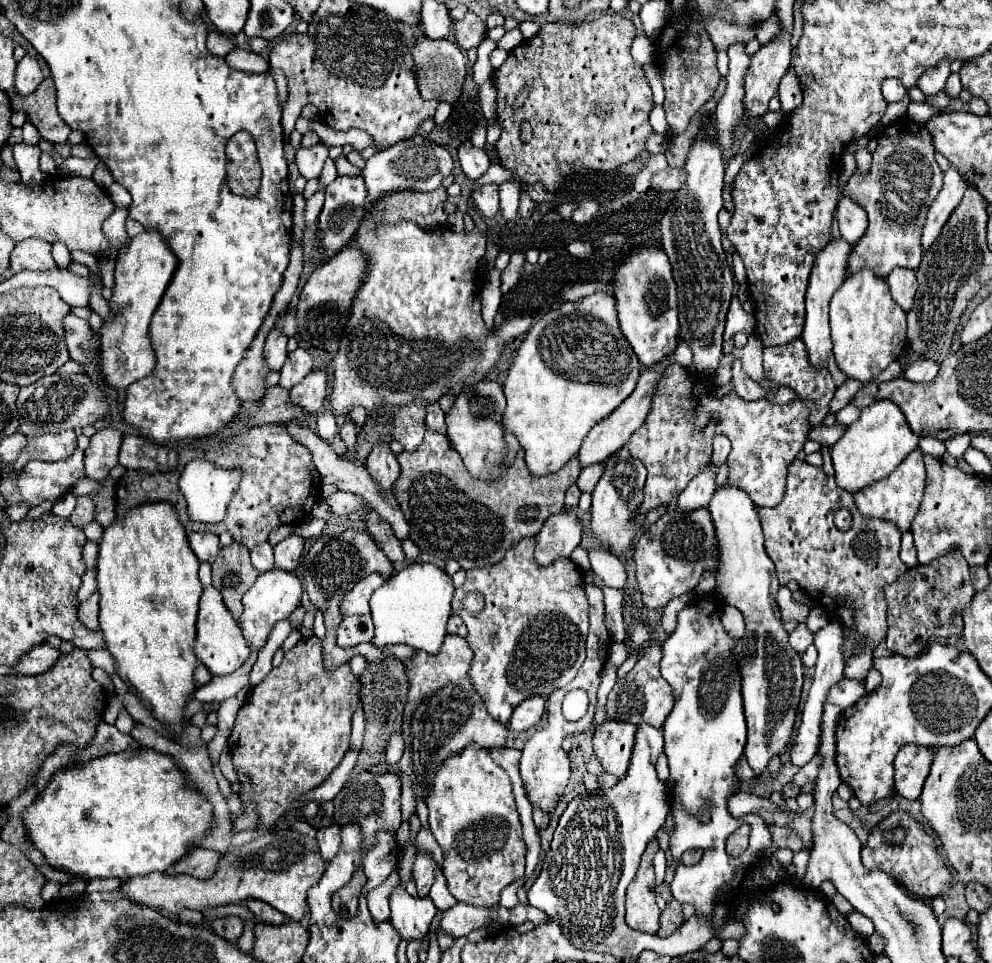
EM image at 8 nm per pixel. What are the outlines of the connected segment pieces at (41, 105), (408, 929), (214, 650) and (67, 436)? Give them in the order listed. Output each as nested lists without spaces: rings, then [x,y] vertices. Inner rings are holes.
[[[43,79],[43,83],[37,87],[31,95],[13,95],[11,97],[13,111],[25,111],[29,121],[39,129],[41,139],[57,145],[67,143],[67,137],[71,133],[71,127],[59,117],[57,105],[55,105],[55,85],[51,79]]]
[[[397,887],[391,895],[389,921],[397,929],[403,941],[423,939],[437,913],[437,907],[427,897],[411,897],[403,887]]]
[[[205,587],[197,615],[197,637],[195,637],[197,659],[211,671],[211,675],[229,675],[249,659],[249,653],[251,649],[241,633],[241,627],[225,609],[221,593],[215,587]]]
[[[63,431],[57,435],[37,435],[27,437],[27,447],[21,451],[17,461],[5,465],[1,473],[15,475],[21,473],[21,467],[25,467],[29,461],[61,461],[69,457],[77,447],[77,435],[75,431]]]

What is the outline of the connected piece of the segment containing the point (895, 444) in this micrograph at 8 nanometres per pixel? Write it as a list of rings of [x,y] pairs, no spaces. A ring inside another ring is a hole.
[[[879,401],[861,411],[861,417],[847,427],[845,435],[831,447],[831,457],[835,465],[835,481],[841,489],[851,495],[859,493],[867,485],[885,479],[895,467],[917,449],[919,437],[909,429],[901,409],[891,401]]]

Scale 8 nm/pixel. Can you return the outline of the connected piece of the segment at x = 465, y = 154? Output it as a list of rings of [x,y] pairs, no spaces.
[[[465,141],[459,147],[459,163],[461,163],[463,173],[471,181],[477,181],[481,175],[485,175],[487,169],[489,169],[489,165],[491,165],[487,153],[483,149],[475,149],[469,141]]]

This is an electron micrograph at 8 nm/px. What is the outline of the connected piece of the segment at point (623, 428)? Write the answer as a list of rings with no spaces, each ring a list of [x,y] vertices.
[[[679,341],[679,347],[675,349],[675,353],[673,353],[673,357],[671,357],[669,361],[663,361],[659,365],[654,365],[649,368],[642,367],[641,377],[639,377],[639,381],[637,381],[637,389],[633,391],[633,395],[629,395],[629,397],[625,399],[625,403],[617,407],[617,413],[611,413],[609,417],[605,417],[605,421],[601,421],[599,425],[595,425],[595,427],[589,431],[589,435],[585,437],[585,441],[583,441],[583,445],[581,445],[579,453],[577,453],[577,459],[579,459],[581,467],[589,467],[589,465],[595,465],[595,463],[605,463],[605,459],[609,459],[609,455],[617,453],[617,449],[621,449],[621,447],[629,441],[629,437],[633,435],[633,431],[645,421],[645,417],[647,417],[647,413],[649,413],[649,407],[651,407],[651,405],[649,405],[651,395],[655,392],[657,383],[667,368],[667,365],[669,365],[671,361],[675,361],[675,363],[681,363],[683,367],[688,367],[692,364],[692,360],[693,355],[692,352],[689,351],[689,347],[687,347],[683,341]]]

